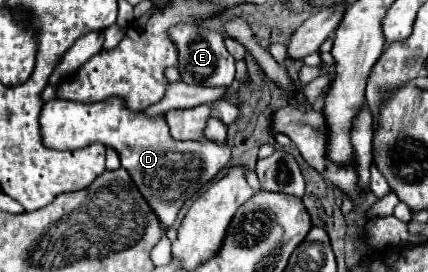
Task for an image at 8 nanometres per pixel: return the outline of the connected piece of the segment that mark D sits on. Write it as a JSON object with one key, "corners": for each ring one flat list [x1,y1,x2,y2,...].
{"corners":[[114,98,96,104,50,100,40,112,40,134,42,142,54,150,78,150,92,142,116,148,122,166,128,170,164,230,172,228,178,210,190,196,190,190,196,194,230,160,230,148,226,144,208,140,178,142,170,138,164,118,150,120,142,112,124,110,122,102]]}

